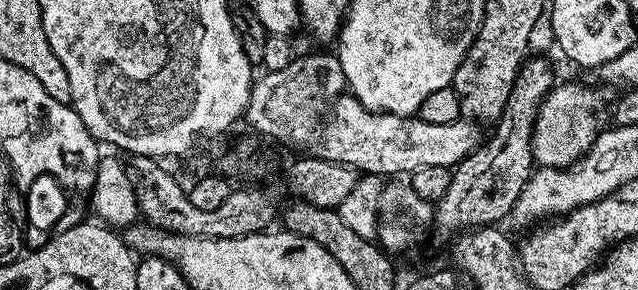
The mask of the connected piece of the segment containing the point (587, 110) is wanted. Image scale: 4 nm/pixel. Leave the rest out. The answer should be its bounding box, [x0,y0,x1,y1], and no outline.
[533,83,599,169]

